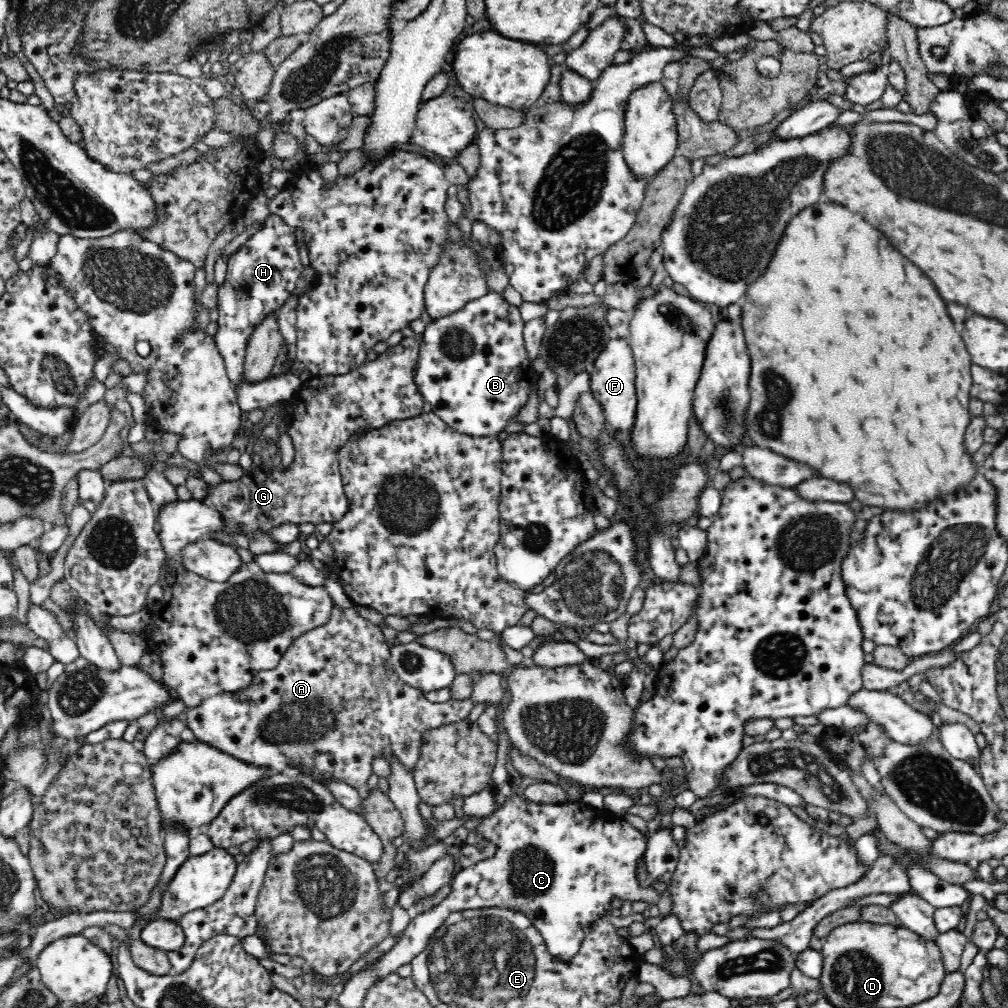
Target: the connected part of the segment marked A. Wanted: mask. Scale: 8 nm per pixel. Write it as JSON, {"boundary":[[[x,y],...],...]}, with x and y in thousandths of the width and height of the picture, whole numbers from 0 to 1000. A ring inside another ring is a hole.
{"boundary":[[[331,599],[325,615],[320,620],[303,627],[298,633],[292,635],[274,663],[258,667],[245,683],[240,683],[233,687],[220,686],[213,690],[205,691],[197,700],[186,702],[181,713],[185,721],[192,727],[192,730],[197,735],[208,738],[210,741],[216,742],[219,746],[241,755],[243,758],[248,758],[256,763],[265,762],[265,764],[274,765],[284,764],[284,762],[286,764],[292,764],[292,762],[307,764],[309,770],[314,772],[317,776],[341,776],[341,778],[345,778],[345,780],[349,780],[355,785],[360,780],[363,780],[365,774],[371,770],[369,756],[373,752],[395,755],[395,758],[399,759],[401,763],[410,769],[418,752],[423,728],[432,723],[456,717],[458,714],[463,713],[466,704],[470,700],[465,693],[447,693],[440,697],[426,696],[419,685],[411,683],[397,674],[395,668],[391,666],[391,660],[388,657],[387,640],[385,640],[385,636],[379,629],[377,619],[373,620],[367,615],[359,613],[353,607],[352,600],[341,602],[341,600]]]}

